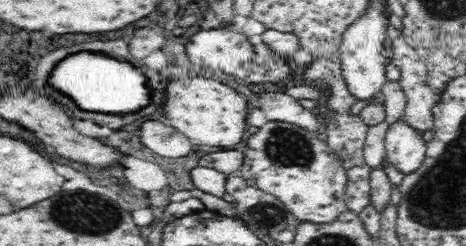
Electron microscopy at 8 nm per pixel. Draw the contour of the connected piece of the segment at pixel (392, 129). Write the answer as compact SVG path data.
M401 117L397 122L389 124L384 137L387 162L404 173L413 172L421 166L427 141L422 132L410 126L405 118Z

